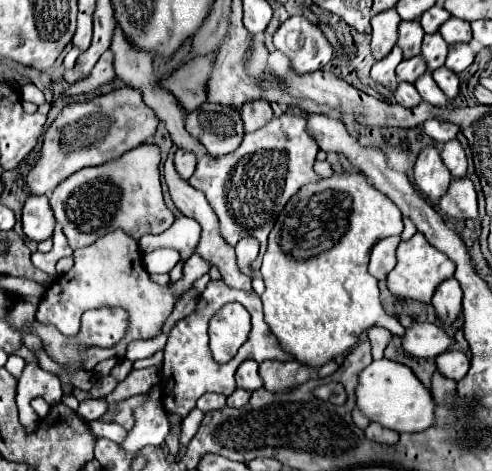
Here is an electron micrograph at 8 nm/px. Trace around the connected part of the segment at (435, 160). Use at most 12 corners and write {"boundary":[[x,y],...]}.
{"boundary":[[435,147],[415,163],[415,185],[429,201],[439,201],[451,173]]}

